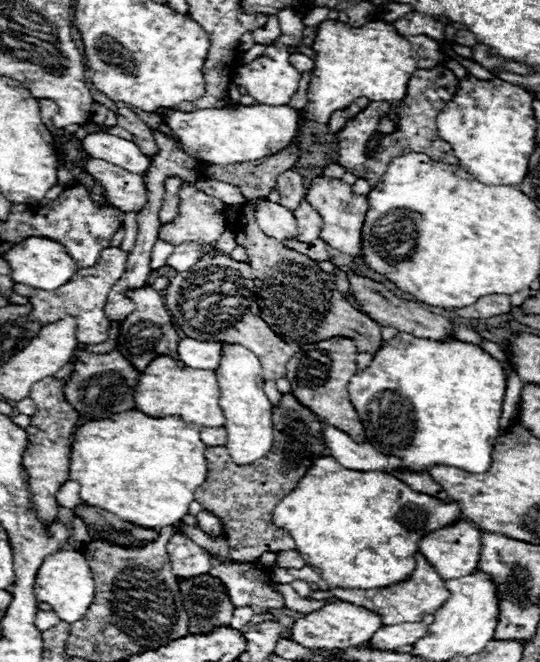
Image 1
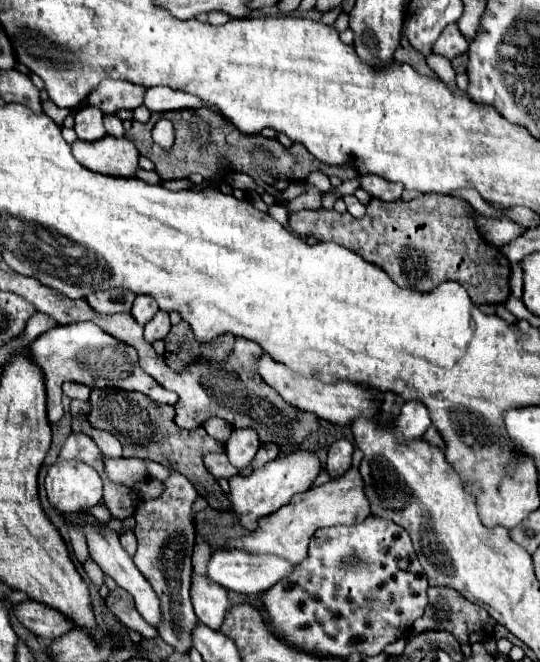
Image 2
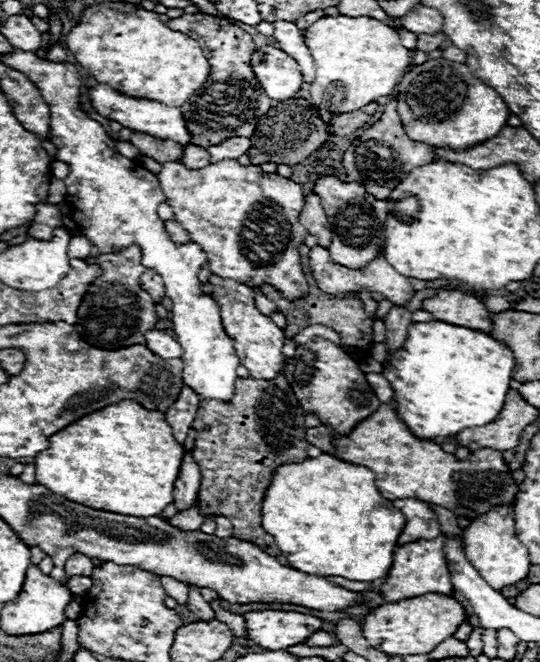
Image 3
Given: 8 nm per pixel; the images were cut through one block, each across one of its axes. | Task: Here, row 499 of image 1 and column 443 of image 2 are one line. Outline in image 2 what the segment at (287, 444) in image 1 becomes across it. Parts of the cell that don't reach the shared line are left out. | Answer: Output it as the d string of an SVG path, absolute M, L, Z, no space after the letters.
M422 194L410 202L396 200L396 202L384 202L378 198L372 198L366 206L364 218L352 218L352 214L338 214L336 210L302 210L290 214L290 228L300 238L314 236L320 242L336 242L356 254L360 254L364 260L380 266L394 284L406 290L414 292L430 292L438 284L454 280L462 284L474 304L504 304L510 296L510 274L512 266L504 254L488 244L478 230L476 224L476 212L470 206L468 200L450 196L450 194Z

